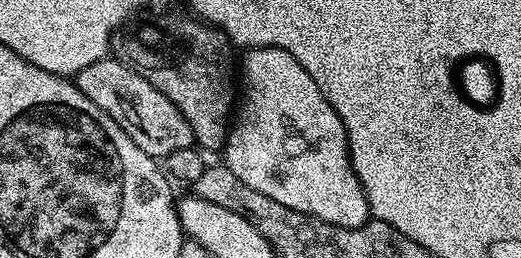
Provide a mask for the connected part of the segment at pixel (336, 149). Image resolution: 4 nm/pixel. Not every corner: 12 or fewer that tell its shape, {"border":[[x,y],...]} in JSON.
{"border":[[244,56],[222,163],[274,202],[371,212],[342,118],[298,58]]}

